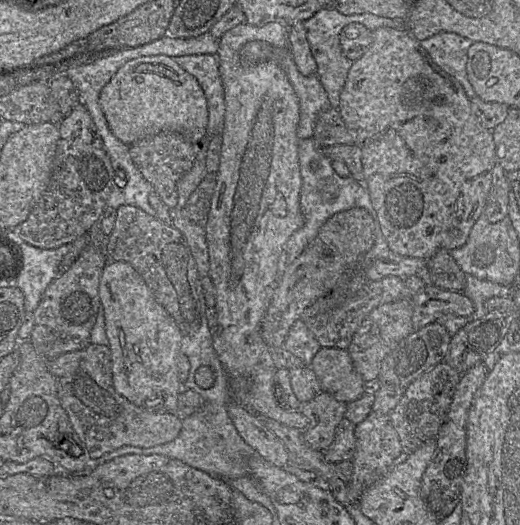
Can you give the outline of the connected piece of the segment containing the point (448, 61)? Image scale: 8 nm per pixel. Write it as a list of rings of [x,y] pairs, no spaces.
[[[440,32],[420,42],[432,61],[462,85],[469,99],[478,97],[466,70],[467,52],[472,43],[472,40],[451,32]]]

